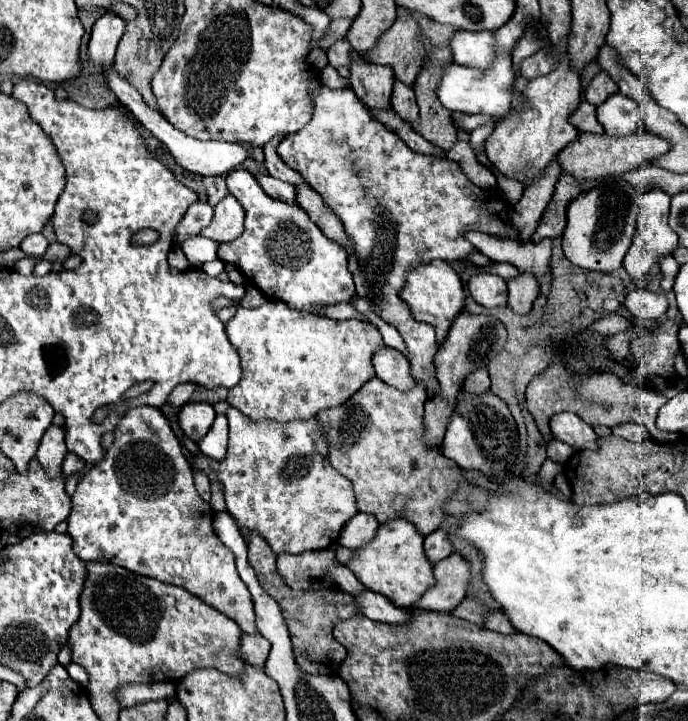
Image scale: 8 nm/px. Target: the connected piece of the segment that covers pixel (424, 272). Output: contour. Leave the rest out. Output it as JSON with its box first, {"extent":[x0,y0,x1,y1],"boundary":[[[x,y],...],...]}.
{"extent":[400,260,466,344],"boundary":[[[434,260],[434,262],[410,268],[410,272],[406,274],[406,284],[400,290],[400,300],[408,304],[414,320],[432,324],[436,328],[438,344],[442,344],[450,326],[452,326],[452,322],[464,310],[466,294],[464,294],[464,288],[462,288],[462,280],[454,272],[454,268],[448,262]]]}

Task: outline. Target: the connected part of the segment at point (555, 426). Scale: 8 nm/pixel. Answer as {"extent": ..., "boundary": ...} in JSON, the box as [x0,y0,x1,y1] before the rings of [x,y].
{"extent":[550,412,598,450],"boundary":[[[562,412],[550,418],[550,430],[556,440],[572,446],[574,450],[586,450],[586,448],[596,450],[598,448],[598,442],[596,442],[598,438],[592,426],[588,426],[584,420],[580,420],[572,412]]]}

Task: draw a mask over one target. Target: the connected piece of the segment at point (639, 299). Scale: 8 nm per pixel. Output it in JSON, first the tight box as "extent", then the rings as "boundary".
{"extent":[624,290,668,320],"boundary":[[[636,290],[626,296],[624,306],[642,320],[658,320],[668,312],[668,298],[650,290]]]}

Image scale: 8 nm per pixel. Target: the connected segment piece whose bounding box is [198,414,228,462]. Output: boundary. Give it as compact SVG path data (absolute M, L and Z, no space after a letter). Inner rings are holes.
M218 414L214 428L210 428L210 434L206 434L206 438L202 438L202 444L198 446L206 456L220 462L226 456L226 444L228 444L228 422L226 416Z

